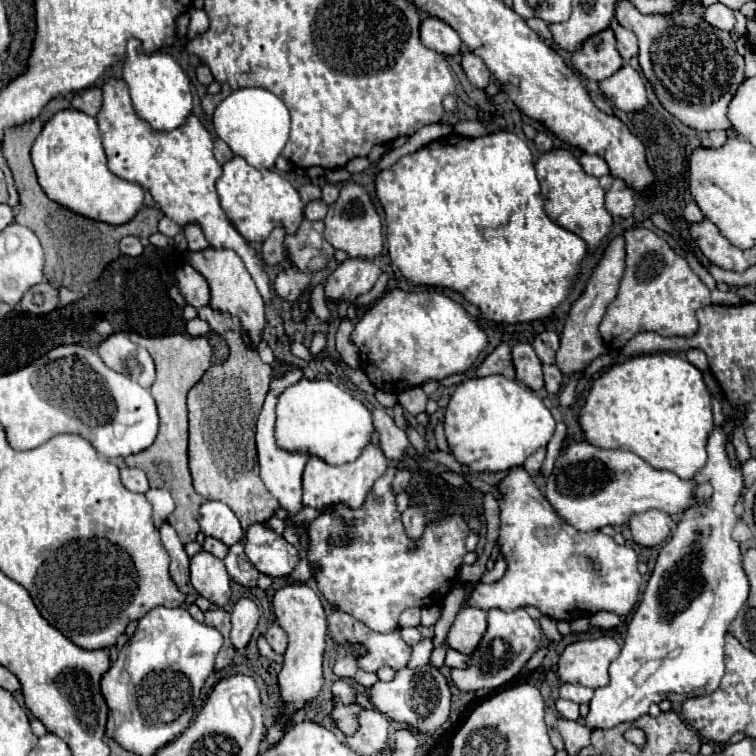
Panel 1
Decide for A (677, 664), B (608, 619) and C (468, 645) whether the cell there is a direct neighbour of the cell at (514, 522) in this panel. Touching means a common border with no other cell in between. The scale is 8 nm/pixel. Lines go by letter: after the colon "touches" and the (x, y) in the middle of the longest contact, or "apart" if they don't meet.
A: touches (637, 602)
B: touches (608, 611)
C: touches (478, 608)

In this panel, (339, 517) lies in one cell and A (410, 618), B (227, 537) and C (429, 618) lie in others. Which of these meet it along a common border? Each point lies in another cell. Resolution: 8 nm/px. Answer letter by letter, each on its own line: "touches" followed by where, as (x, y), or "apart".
A: touches (403, 610)
B: apart
C: touches (430, 606)

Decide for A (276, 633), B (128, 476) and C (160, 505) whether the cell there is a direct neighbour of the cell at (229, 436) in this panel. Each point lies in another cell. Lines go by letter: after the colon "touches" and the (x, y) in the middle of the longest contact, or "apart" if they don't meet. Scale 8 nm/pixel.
A: apart
B: apart
C: apart

